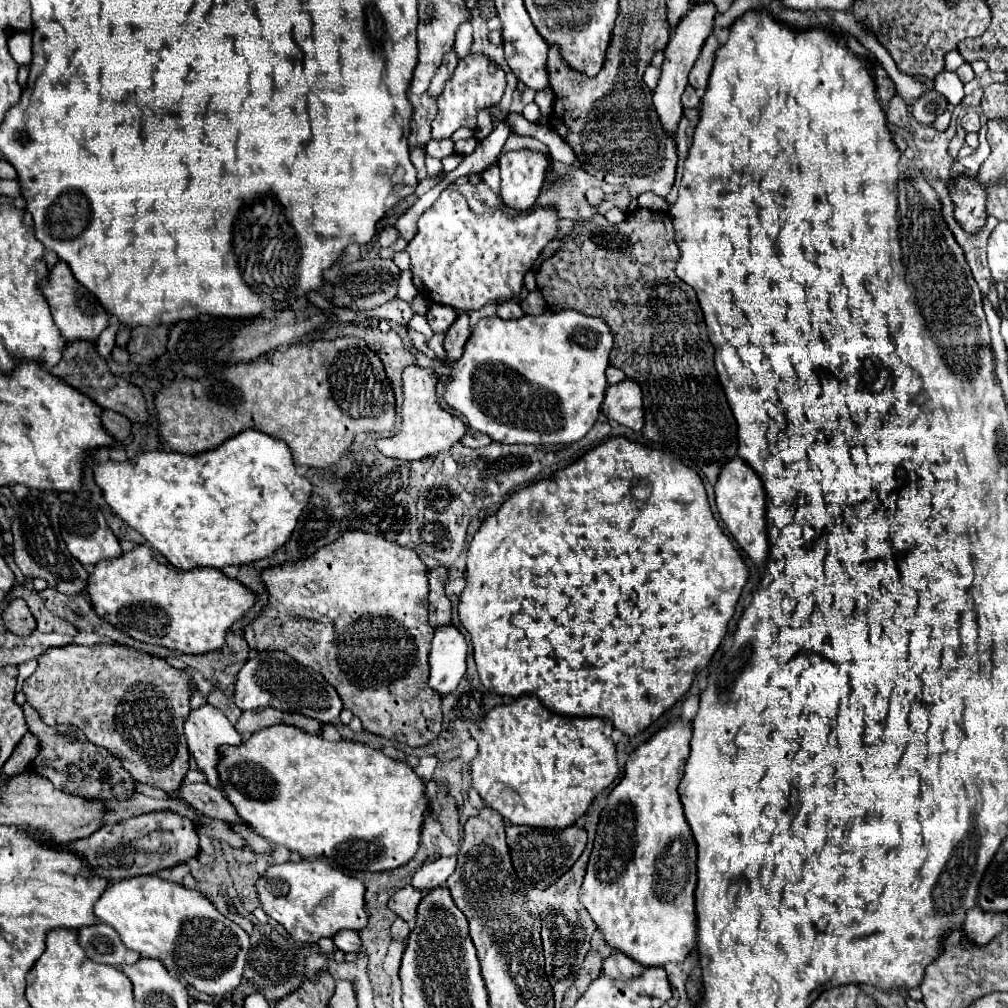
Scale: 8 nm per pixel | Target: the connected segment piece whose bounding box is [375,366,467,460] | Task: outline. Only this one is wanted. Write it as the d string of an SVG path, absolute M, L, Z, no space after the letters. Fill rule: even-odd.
M407 366L401 374L403 378L403 406L401 406L401 430L389 438L381 438L375 442L377 450L383 456L391 458L403 458L403 460L421 460L425 456L433 456L435 452L443 452L451 448L457 440L461 440L467 432L461 418L451 416L437 404L435 386L437 376L429 368L421 366Z

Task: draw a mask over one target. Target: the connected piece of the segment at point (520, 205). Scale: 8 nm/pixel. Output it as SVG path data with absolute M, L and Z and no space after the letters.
M517 150L505 152L499 156L501 168L501 190L499 198L507 208L517 212L529 210L541 192L547 158L541 152L533 150Z

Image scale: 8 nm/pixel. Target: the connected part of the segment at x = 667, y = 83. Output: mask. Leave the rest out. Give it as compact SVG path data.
M707 4L707 8L695 8L683 16L679 28L669 36L669 44L665 48L665 60L663 60L663 66L661 66L661 78L659 78L659 84L653 92L653 106L663 122L663 130L667 132L667 136L675 138L675 130L679 126L679 120L683 116L683 106L681 106L681 94L687 86L687 76L707 40L707 36L711 34L713 30L713 18L715 18L715 8L711 8L711 4Z

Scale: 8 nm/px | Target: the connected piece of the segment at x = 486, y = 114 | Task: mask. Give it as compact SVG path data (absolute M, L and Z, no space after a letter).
M489 108L479 110L479 114L477 114L475 136L477 136L479 140L483 140L483 138L487 138L487 136L491 134L491 130L493 130L493 126L491 126L491 112L489 112Z

